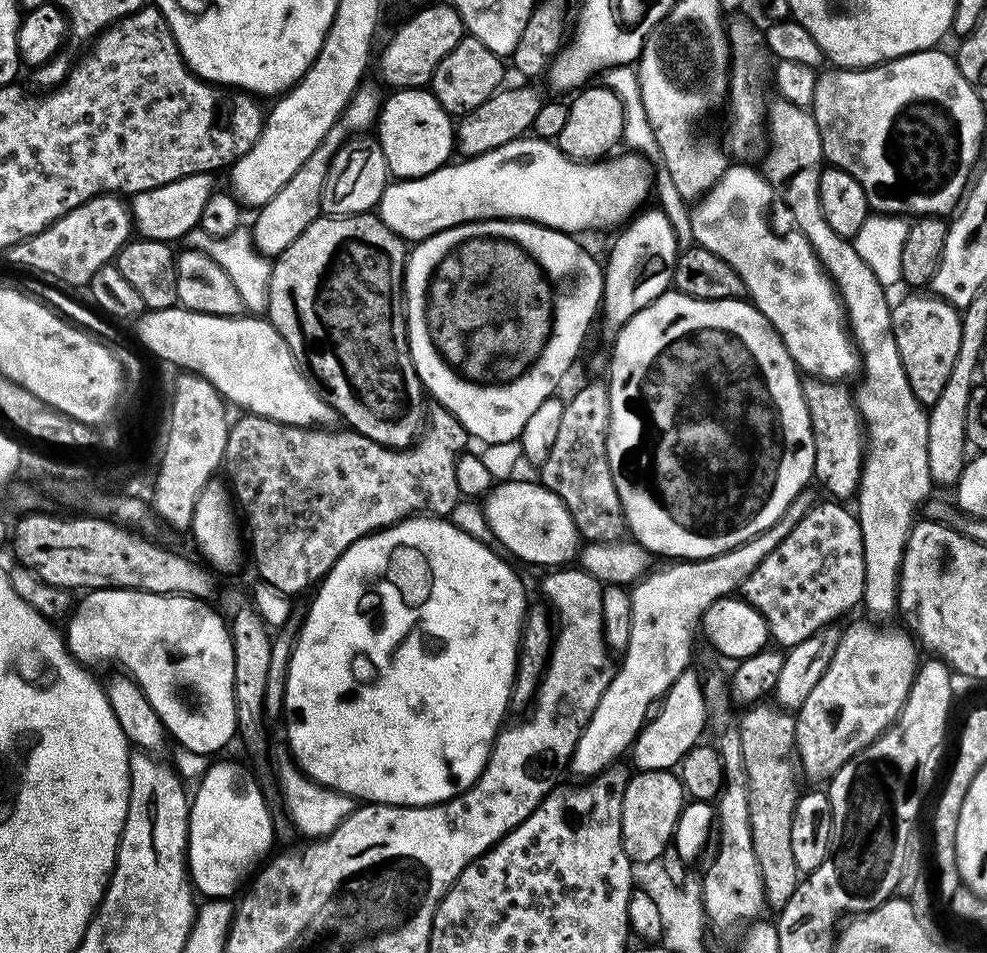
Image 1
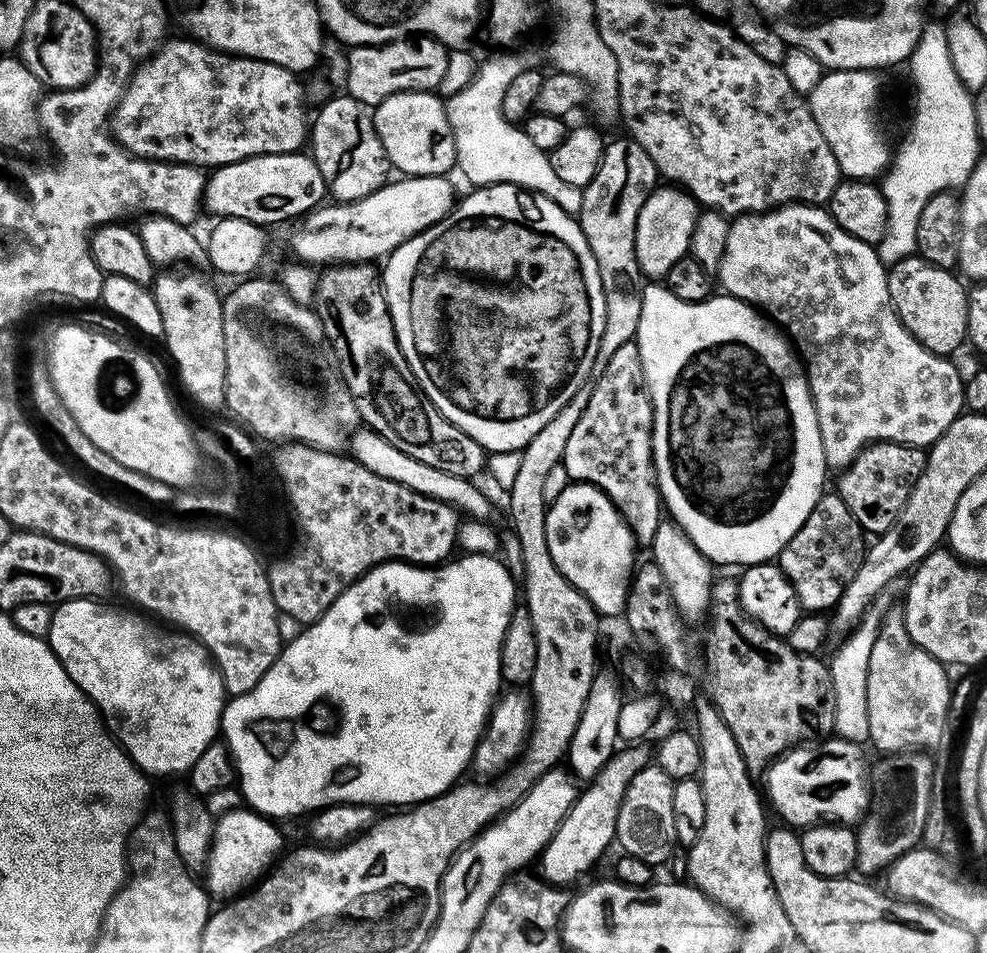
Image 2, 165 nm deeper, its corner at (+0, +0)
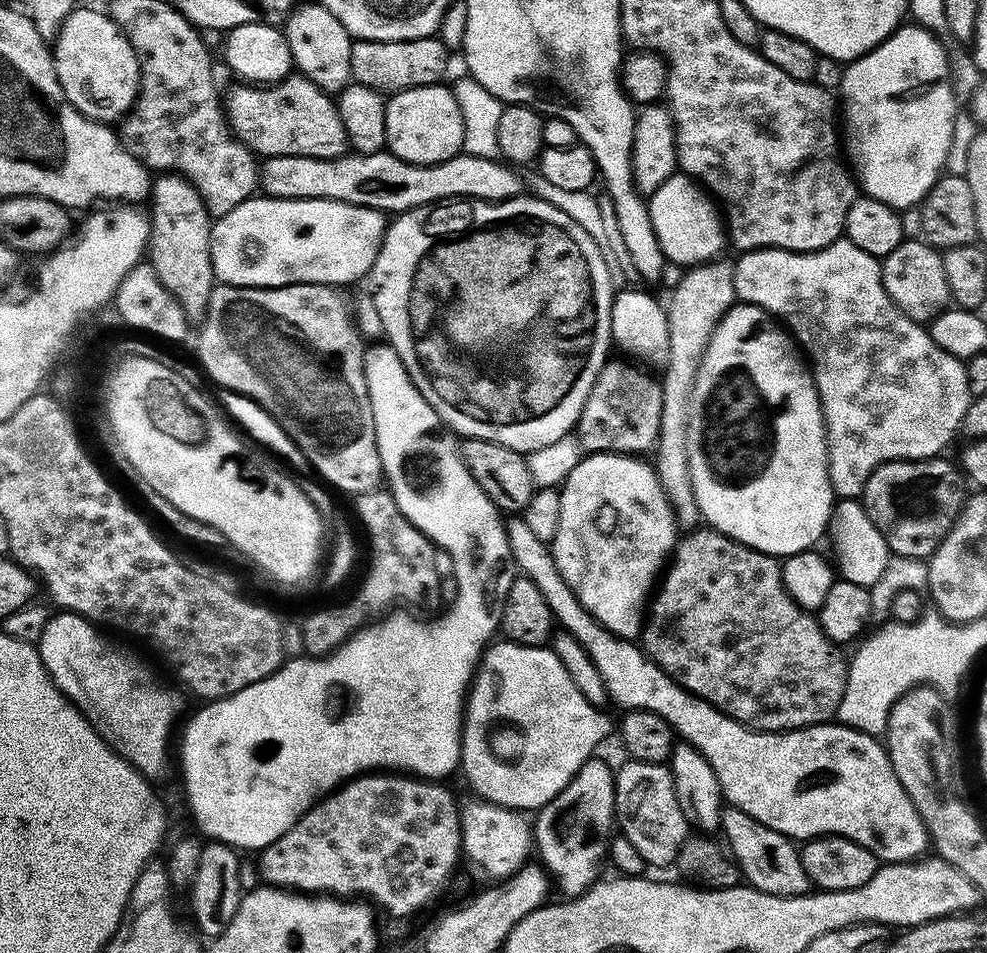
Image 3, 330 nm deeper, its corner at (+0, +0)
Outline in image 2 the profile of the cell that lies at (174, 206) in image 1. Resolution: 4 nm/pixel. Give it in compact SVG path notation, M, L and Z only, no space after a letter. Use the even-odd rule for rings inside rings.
M303 151L266 154L246 158L242 162L223 164L207 177L203 207L207 211L209 208L216 218L242 218L261 226L303 217L326 200L322 172L311 155L304 155Z

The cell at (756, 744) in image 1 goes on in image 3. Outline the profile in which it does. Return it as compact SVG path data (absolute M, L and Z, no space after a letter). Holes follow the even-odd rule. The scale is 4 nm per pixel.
M700 526L689 531L685 536L688 537L685 540L683 537L677 543L670 557L671 563L667 565L659 581L658 591L651 601L650 611L647 613L646 623L642 629L642 647L645 653L650 654L650 659L673 680L677 680L686 691L700 696L707 704L716 705L720 711L733 716L735 720L748 728L756 728L759 732L786 732L789 728L809 728L811 724L829 723L835 717L838 706L842 702L842 694L846 690L848 681L846 656L840 653L843 651L823 632L819 619L813 613L800 608L794 602L794 598L790 598L782 582L781 561L770 554L759 552L745 544L739 544L737 540L731 540L716 528Z

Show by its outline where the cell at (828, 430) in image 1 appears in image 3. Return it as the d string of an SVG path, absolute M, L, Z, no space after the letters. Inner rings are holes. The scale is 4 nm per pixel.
M945 458L891 460L870 474L862 493L862 503L870 522L882 530L889 553L928 558L956 525L966 503L966 477Z

